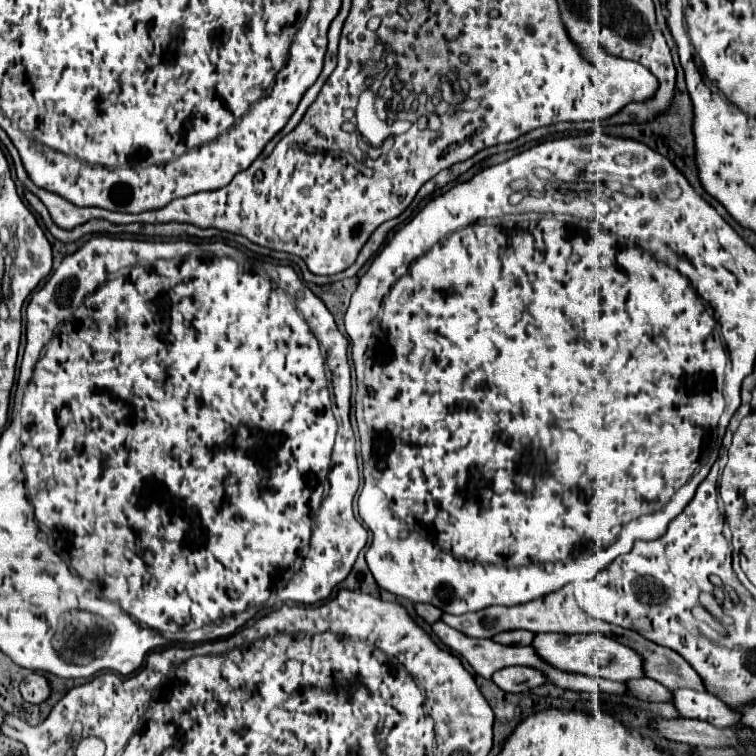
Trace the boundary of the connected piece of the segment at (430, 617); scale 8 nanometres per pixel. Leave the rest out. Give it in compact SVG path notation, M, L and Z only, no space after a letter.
M416 604L416 612L428 622L428 624L434 624L442 618L442 610L438 610L438 606L430 606L430 604Z

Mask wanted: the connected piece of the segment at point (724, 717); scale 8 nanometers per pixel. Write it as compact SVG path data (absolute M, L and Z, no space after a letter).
M676 690L674 704L678 712L686 718L706 720L716 728L736 726L740 724L740 712L726 706L722 700L708 692L694 692L694 690Z

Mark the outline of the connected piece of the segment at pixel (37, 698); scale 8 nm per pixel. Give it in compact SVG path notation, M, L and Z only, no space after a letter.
M32 672L32 674L28 674L20 682L20 692L22 692L22 698L26 702L30 702L30 704L42 704L50 696L50 684L48 684L48 680L42 674Z

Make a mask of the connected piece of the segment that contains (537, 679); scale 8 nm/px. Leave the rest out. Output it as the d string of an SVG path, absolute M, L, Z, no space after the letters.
M512 666L498 670L492 680L498 688L506 692L528 692L536 686L542 686L546 682L546 676L540 670L528 668L528 666Z

